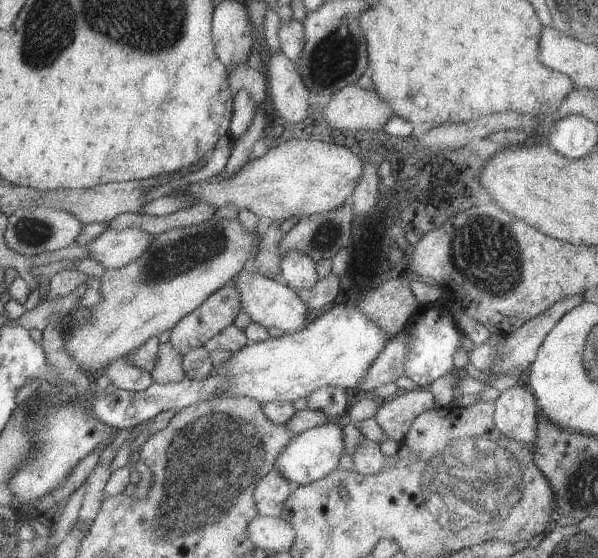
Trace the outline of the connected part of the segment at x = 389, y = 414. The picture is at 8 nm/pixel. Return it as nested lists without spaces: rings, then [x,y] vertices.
[[[428,389],[409,390],[381,401],[374,419],[387,438],[399,443],[416,415],[435,408],[435,402]]]

